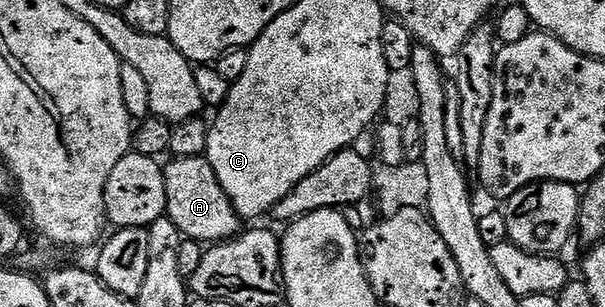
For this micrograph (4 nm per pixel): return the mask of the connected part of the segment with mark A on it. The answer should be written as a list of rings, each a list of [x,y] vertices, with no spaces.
[[[205,157],[171,158],[165,164],[166,173],[166,215],[188,239],[203,245],[217,245],[233,239],[243,230],[243,220],[238,218],[228,193],[218,184],[216,173]]]

